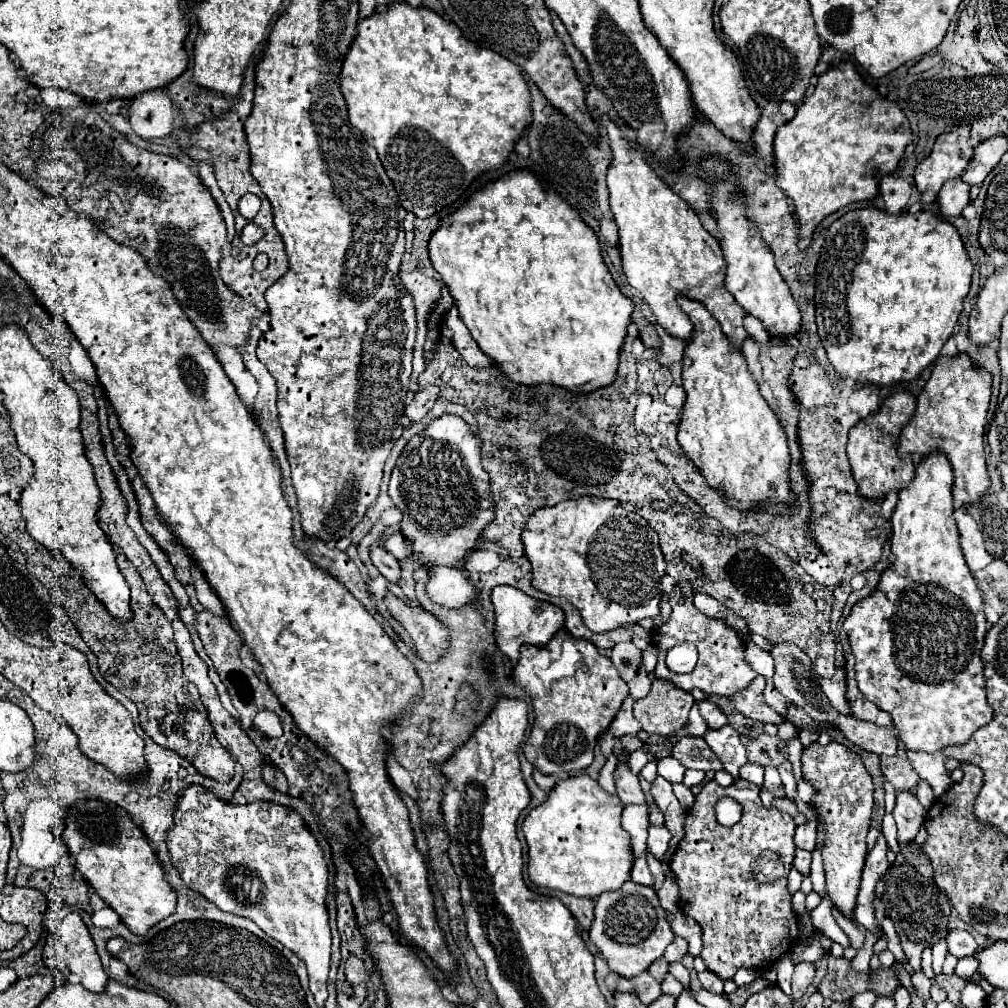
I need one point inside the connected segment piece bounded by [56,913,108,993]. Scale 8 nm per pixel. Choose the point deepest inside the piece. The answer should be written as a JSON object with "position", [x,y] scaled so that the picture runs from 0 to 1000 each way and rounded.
{"position":[78,941]}

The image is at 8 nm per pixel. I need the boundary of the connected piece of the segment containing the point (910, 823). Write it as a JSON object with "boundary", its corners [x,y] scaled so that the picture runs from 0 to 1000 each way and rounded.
{"boundary":[[[893,785],[885,805],[891,818],[891,834],[901,836],[909,830],[913,818],[919,814],[919,803],[911,797],[905,785]]]}

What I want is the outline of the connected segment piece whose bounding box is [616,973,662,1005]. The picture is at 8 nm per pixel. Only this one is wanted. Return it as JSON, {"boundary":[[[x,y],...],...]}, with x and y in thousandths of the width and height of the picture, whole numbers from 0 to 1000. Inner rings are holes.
{"boundary":[[[635,965],[631,969],[625,969],[625,971],[619,971],[615,969],[613,971],[613,977],[611,977],[611,983],[621,983],[621,985],[631,985],[639,997],[645,997],[649,995],[655,987],[657,987],[657,981],[655,981],[655,975],[645,969],[643,965]]]}

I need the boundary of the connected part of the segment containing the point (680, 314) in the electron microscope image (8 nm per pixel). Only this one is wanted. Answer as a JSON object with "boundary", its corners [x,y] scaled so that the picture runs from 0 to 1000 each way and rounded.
{"boundary":[[[603,114],[595,120],[603,130],[607,148],[601,182],[605,189],[605,207],[613,223],[613,249],[621,279],[637,291],[653,322],[657,322],[667,334],[681,336],[687,330],[683,313],[671,301],[671,293],[681,293],[683,297],[698,301],[700,307],[714,318],[718,332],[734,344],[742,334],[736,320],[740,309],[732,305],[718,285],[720,263],[714,241],[698,227],[688,207],[641,162],[641,156],[633,150],[631,142],[623,140],[617,134],[617,128]]]}

